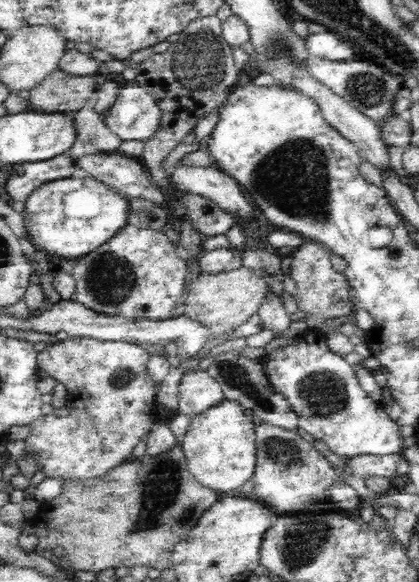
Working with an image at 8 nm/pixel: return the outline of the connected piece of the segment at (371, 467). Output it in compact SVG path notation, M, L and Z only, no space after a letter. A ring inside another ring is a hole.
M401 452L382 456L361 455L349 458L349 470L362 480L369 476L396 477L396 465L403 459Z

